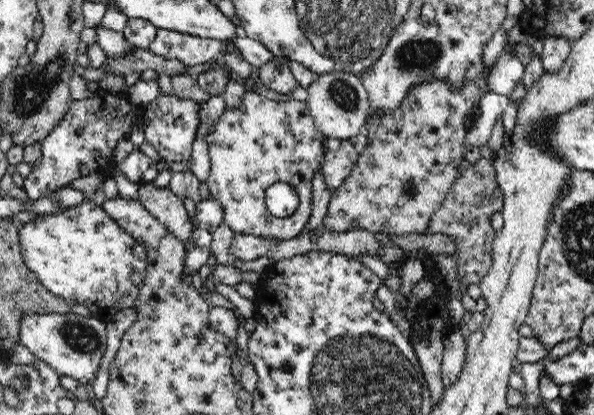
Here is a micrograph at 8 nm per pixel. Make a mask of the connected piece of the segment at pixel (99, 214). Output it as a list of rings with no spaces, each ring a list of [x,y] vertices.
[[[91,201],[70,207],[64,213],[47,214],[41,219],[28,222],[24,230],[19,232],[19,242],[25,263],[49,292],[68,302],[75,301],[80,310],[88,310],[104,321],[120,310],[133,307],[146,280],[148,249],[125,232],[103,208]]]

